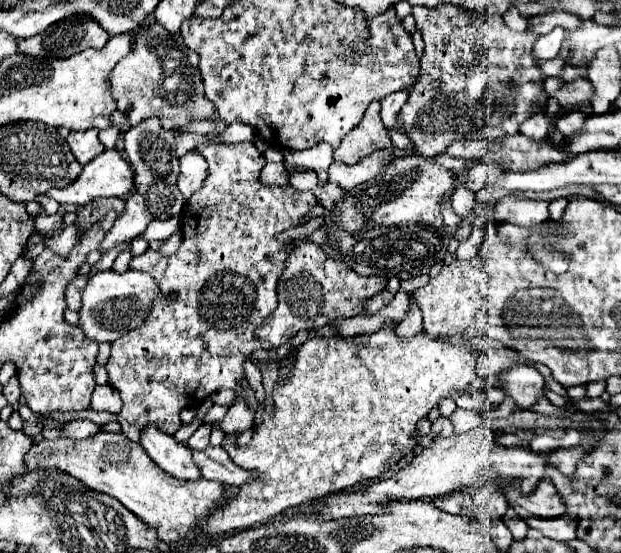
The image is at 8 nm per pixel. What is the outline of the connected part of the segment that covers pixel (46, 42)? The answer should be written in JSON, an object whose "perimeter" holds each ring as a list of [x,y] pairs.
{"perimeter":[[[73,16],[49,26],[45,32],[19,40],[17,50],[39,58],[69,58],[85,48],[103,48],[109,34],[87,16]]]}

